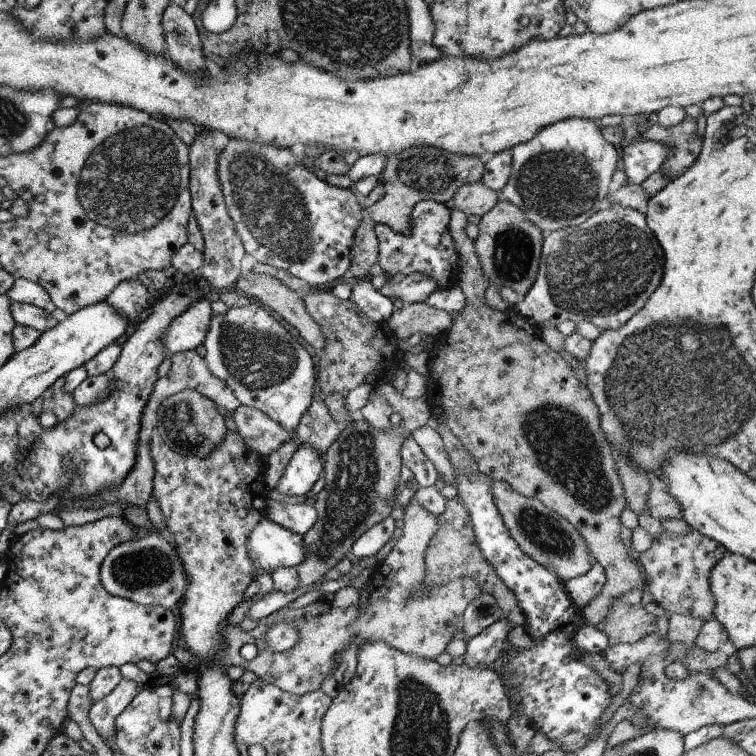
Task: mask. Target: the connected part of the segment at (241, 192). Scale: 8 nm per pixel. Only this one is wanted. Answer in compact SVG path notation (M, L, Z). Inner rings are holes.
M231 138L231 140L225 144L225 148L221 150L221 154L218 153L218 181L227 214L234 222L234 230L239 234L244 252L253 256L253 258L260 263L266 263L269 264L269 266L273 266L273 268L285 270L285 272L289 272L291 276L296 276L297 278L301 278L301 280L305 280L305 282L307 282L312 288L323 289L330 287L330 282L337 280L337 278L349 268L350 246L354 241L356 228L364 216L364 208L359 204L358 196L355 194L354 189L339 188L330 185L325 180L320 180L315 174L313 174L313 171L306 169L302 165L302 160L303 158L293 156L287 148L277 148L277 146L267 146L267 144L259 144L259 142L247 142L247 140L235 140L235 138Z

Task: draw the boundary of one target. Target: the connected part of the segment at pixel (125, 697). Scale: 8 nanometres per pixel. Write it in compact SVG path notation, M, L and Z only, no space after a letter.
M121 678L107 696L89 707L87 716L90 723L105 743L115 742L115 717L131 702L138 690L133 681Z

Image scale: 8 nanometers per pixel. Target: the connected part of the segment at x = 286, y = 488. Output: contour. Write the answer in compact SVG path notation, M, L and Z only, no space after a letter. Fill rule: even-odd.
M298 442L281 478L273 490L291 496L303 496L321 476L323 454L311 445Z

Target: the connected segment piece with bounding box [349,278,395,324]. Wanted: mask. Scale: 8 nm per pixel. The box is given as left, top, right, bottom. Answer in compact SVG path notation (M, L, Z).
M368 278L353 281L350 290L349 300L369 322L385 324L395 309L391 299L373 289Z

